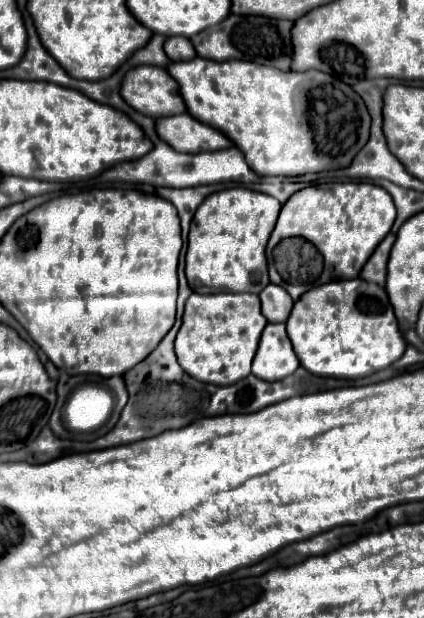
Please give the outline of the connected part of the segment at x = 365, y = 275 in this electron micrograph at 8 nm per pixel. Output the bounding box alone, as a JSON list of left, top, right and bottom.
[359,234,395,286]

